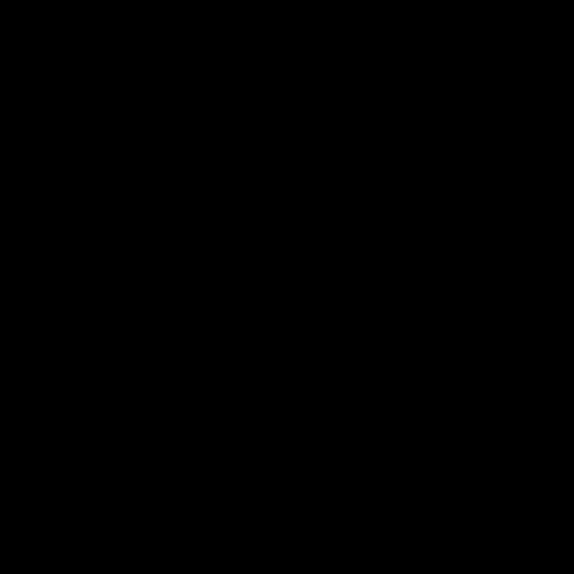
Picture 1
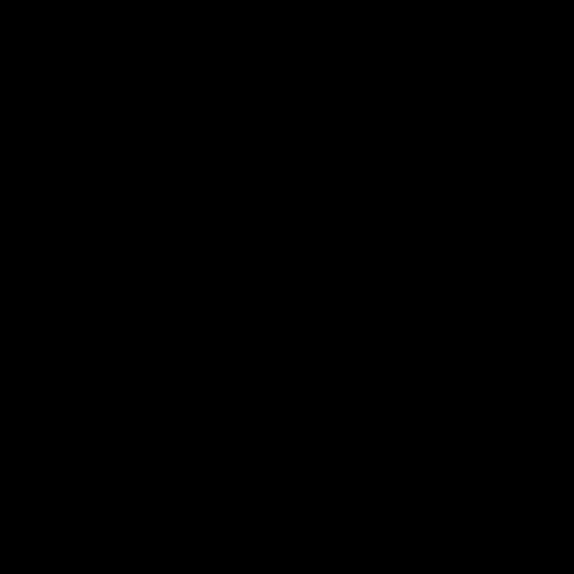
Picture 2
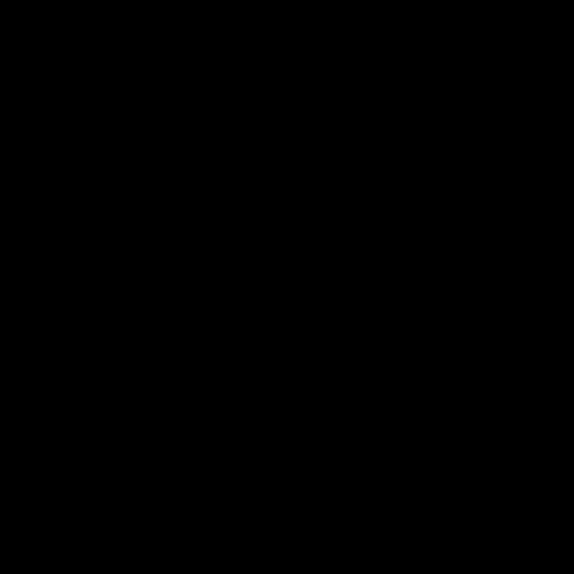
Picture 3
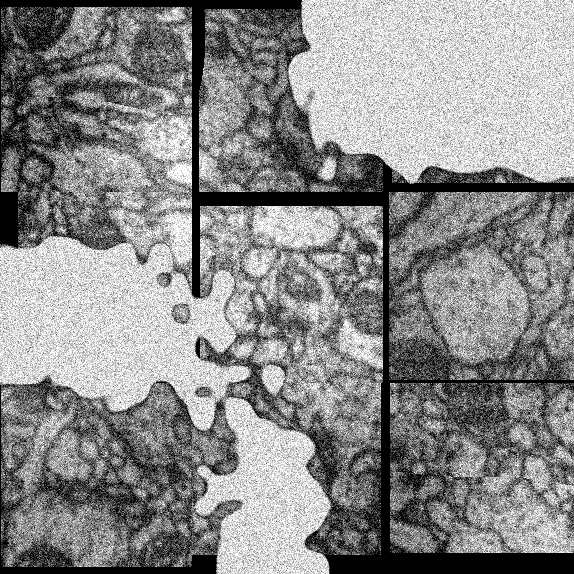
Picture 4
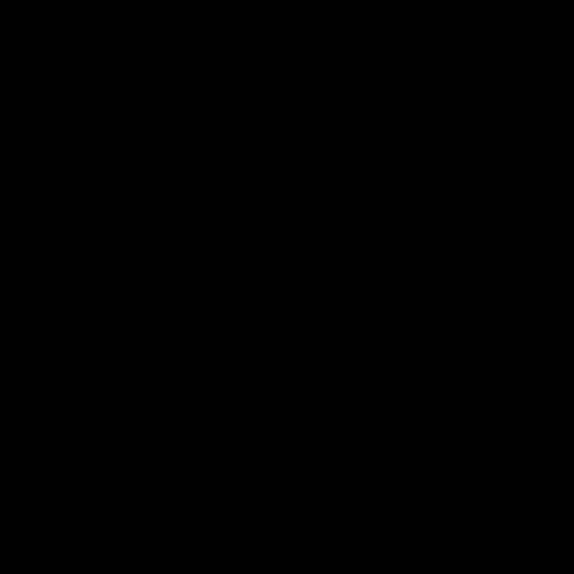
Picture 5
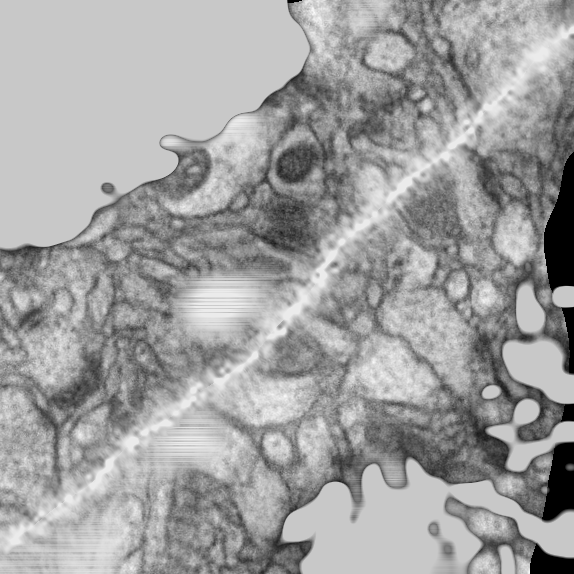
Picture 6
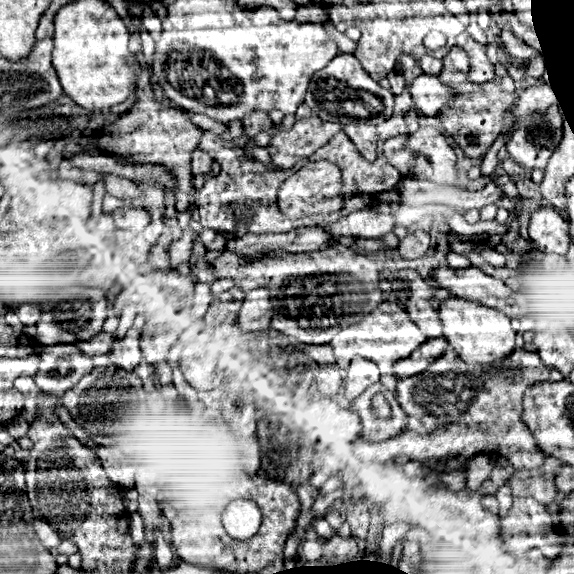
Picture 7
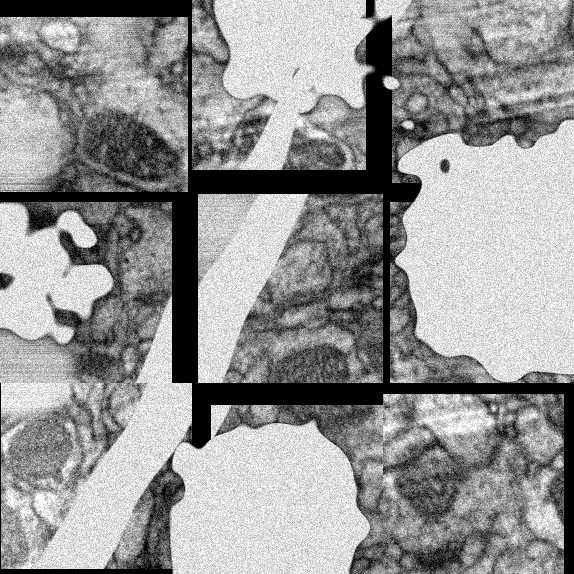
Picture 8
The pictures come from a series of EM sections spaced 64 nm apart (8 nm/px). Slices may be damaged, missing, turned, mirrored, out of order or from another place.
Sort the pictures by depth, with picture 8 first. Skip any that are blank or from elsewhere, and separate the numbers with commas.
8, 7, 6, 4

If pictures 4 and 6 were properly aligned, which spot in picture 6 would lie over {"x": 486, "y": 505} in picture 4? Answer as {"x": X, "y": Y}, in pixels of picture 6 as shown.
{"x": 398, "y": 309}

